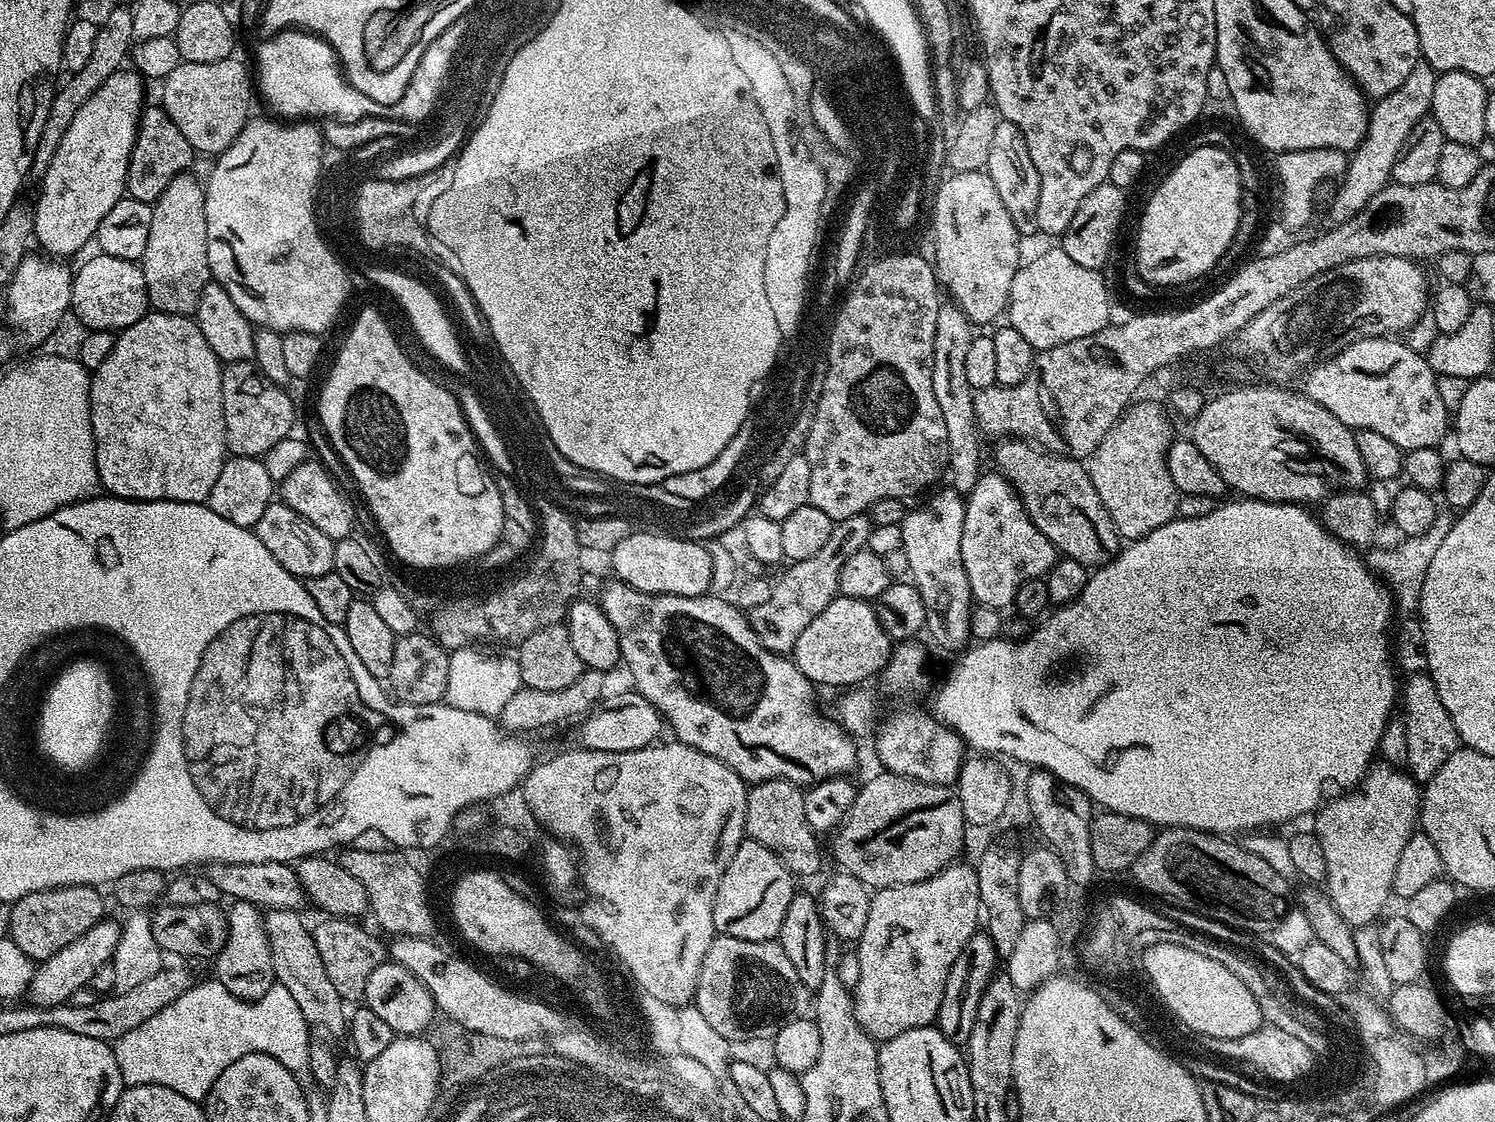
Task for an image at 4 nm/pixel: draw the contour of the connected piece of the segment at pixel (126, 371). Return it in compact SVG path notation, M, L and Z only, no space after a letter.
M152 310L129 328L123 329L116 336L109 356L91 373L88 401L92 433L96 443L98 478L101 489L105 493L119 496L121 500L173 500L187 504L203 504L207 501L210 490L214 490L214 482L217 481L218 474L222 474L228 447L222 410L222 361L216 357L214 350L210 350L206 338L202 338L202 330L198 330L195 319Z

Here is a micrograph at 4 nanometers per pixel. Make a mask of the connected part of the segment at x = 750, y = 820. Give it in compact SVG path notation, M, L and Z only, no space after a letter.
M767 780L761 784L751 785L748 788L744 831L747 839L757 840L759 844L770 849L788 867L793 877L812 876L819 870L820 844L816 841L819 839L817 833L812 832L806 822L806 806L801 785L792 784L789 780Z

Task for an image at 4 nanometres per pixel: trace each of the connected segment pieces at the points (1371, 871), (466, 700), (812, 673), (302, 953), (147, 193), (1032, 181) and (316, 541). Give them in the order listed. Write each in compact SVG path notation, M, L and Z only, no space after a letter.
M1376 762L1365 772L1358 786L1340 794L1337 800L1330 800L1314 816L1314 831L1322 842L1322 854L1326 854L1326 894L1347 924L1359 926L1373 923L1377 919L1375 916L1390 901L1398 858L1402 858L1402 849L1417 831L1422 803L1421 785L1403 767L1392 762Z
M483 647L458 648L449 655L450 674L444 695L453 708L496 718L506 702L510 702L510 698L514 698L514 694L522 686L520 661L513 657L511 660L508 656L499 656L496 652L483 652L480 648Z
M837 595L835 600L802 630L794 649L794 663L813 685L829 684L832 688L847 689L860 686L863 680L879 677L892 656L894 641L882 630L876 609L867 600L855 600Z
M269 909L265 913L264 929L271 944L276 981L293 995L308 1026L317 1035L335 1040L341 1035L343 1037L348 1030L348 1014L344 1012L346 1004L326 973L313 933L309 928L307 930L300 916L301 913L295 910Z
M160 106L145 107L140 113L140 125L136 127L136 141L128 163L127 195L147 204L155 204L162 190L166 190L166 186L170 186L176 176L181 176L183 172L191 169L193 159L194 149L190 142L186 142L182 130L174 126L170 114L166 114Z
M1001 118L994 135L990 138L990 158L987 174L990 182L994 182L994 190L998 190L998 198L1002 198L1002 206L1006 206L1006 214L1010 214L1010 222L1014 222L1014 230L1022 238L1037 235L1038 226L1038 190L1040 179L1038 169L1030 158L1030 146L1026 146L1026 138L1022 138L1022 130L1014 126L1014 122Z
M283 502L268 504L262 518L258 518L254 531L258 542L262 542L266 550L270 550L274 562L278 562L282 570L286 570L297 580L303 582L310 578L322 578L322 574L333 572L336 541L322 534L322 530L318 530L314 522L306 522L302 514L290 510L290 506L286 506Z

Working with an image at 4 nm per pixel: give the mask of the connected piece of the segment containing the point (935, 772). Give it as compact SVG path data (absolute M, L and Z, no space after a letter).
M896 712L885 724L883 721L875 733L876 756L887 771L899 776L926 784L955 785L966 759L966 745L957 732L925 712Z

